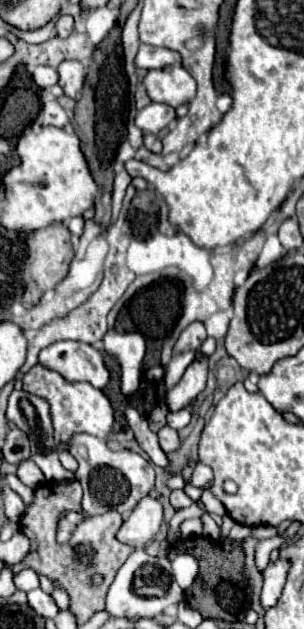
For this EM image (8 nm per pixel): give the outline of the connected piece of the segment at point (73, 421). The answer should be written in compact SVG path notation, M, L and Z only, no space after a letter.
M35 365L23 375L23 391L37 395L49 403L49 415L53 415L53 435L59 451L69 449L69 439L77 433L91 433L101 439L111 439L113 429L113 407L103 391L89 383L67 383L59 373Z

